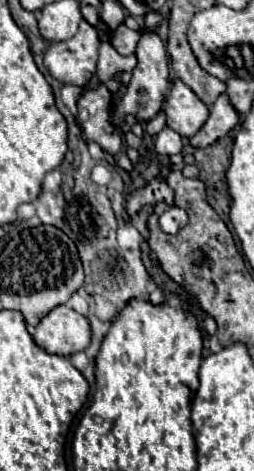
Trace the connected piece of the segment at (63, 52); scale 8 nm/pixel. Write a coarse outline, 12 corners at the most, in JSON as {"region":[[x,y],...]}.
{"region":[[86,20],[52,42],[44,66],[62,84],[84,86],[96,72],[100,38]]}

